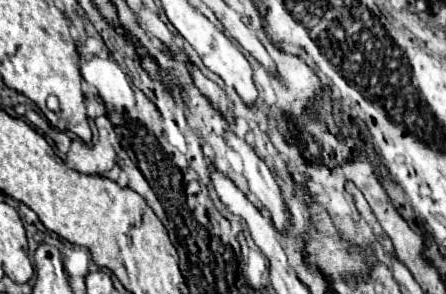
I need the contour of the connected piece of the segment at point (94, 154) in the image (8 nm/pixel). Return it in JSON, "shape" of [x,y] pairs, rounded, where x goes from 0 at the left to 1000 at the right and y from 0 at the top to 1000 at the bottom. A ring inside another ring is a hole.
{"shape":[[[238,391],[215,401],[213,418],[222,442],[217,493],[191,493],[182,473],[164,473],[159,507],[150,520],[150,561],[186,595],[231,595],[231,588],[249,582],[249,568],[258,561],[258,514],[244,480],[244,449],[253,446],[256,432]]]}

